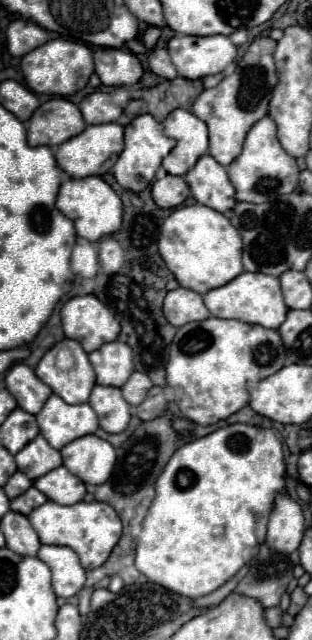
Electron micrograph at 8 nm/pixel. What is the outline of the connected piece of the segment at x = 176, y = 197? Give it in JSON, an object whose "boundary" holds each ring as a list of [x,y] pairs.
{"boundary":[[[164,175],[162,179],[156,179],[152,183],[152,197],[158,207],[172,209],[182,205],[190,197],[190,187],[182,177]]]}

